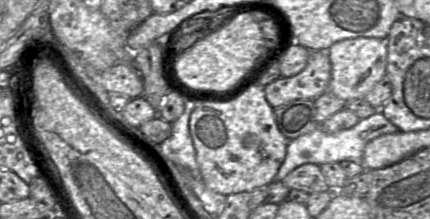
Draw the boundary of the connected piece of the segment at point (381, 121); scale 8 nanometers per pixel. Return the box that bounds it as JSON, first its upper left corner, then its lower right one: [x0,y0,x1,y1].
[273,110,399,182]

